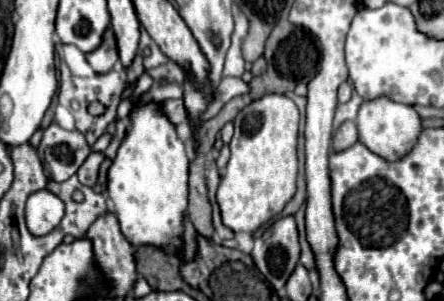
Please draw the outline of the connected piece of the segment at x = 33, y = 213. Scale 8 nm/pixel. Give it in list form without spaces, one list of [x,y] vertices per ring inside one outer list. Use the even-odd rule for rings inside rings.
[[[47,189],[33,193],[27,199],[27,209],[25,209],[25,221],[29,233],[35,237],[43,237],[51,233],[63,219],[65,213],[63,209],[65,209],[63,201],[57,195],[49,193]]]

